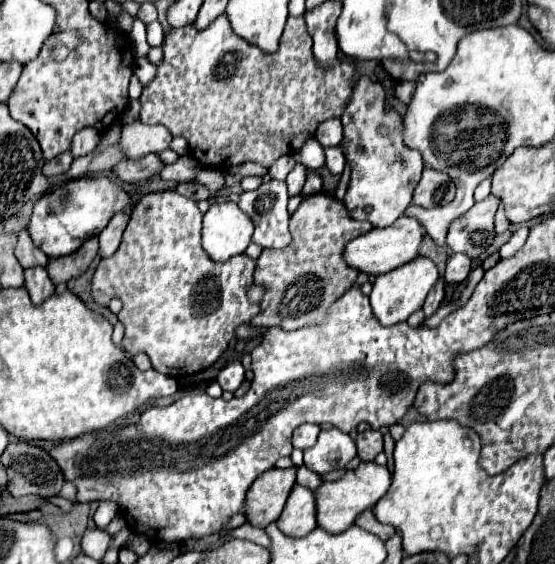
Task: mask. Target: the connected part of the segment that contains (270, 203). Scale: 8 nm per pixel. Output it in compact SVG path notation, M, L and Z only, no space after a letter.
M279 182L261 184L253 192L243 192L239 208L255 224L253 242L263 248L285 248L291 242L287 186Z

